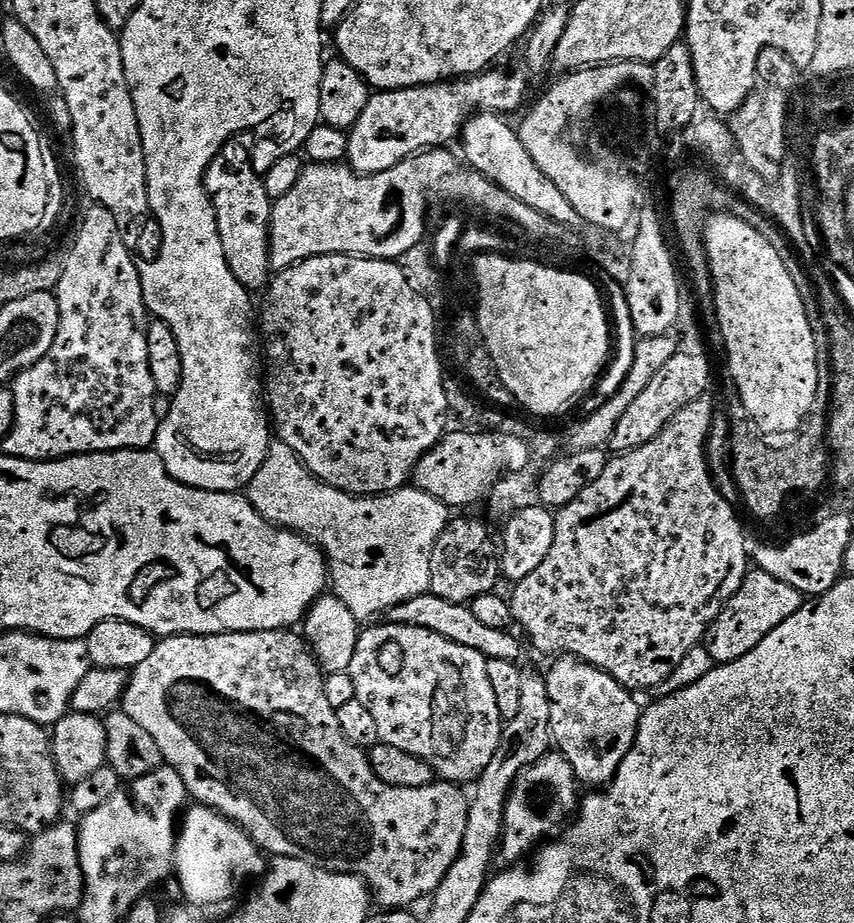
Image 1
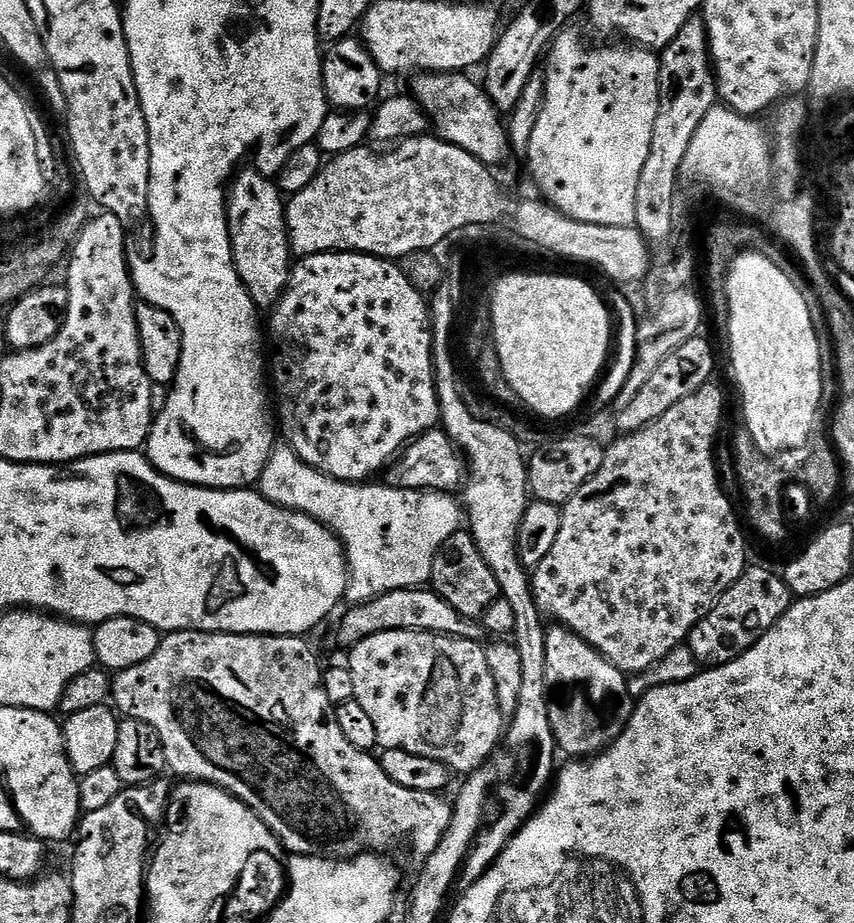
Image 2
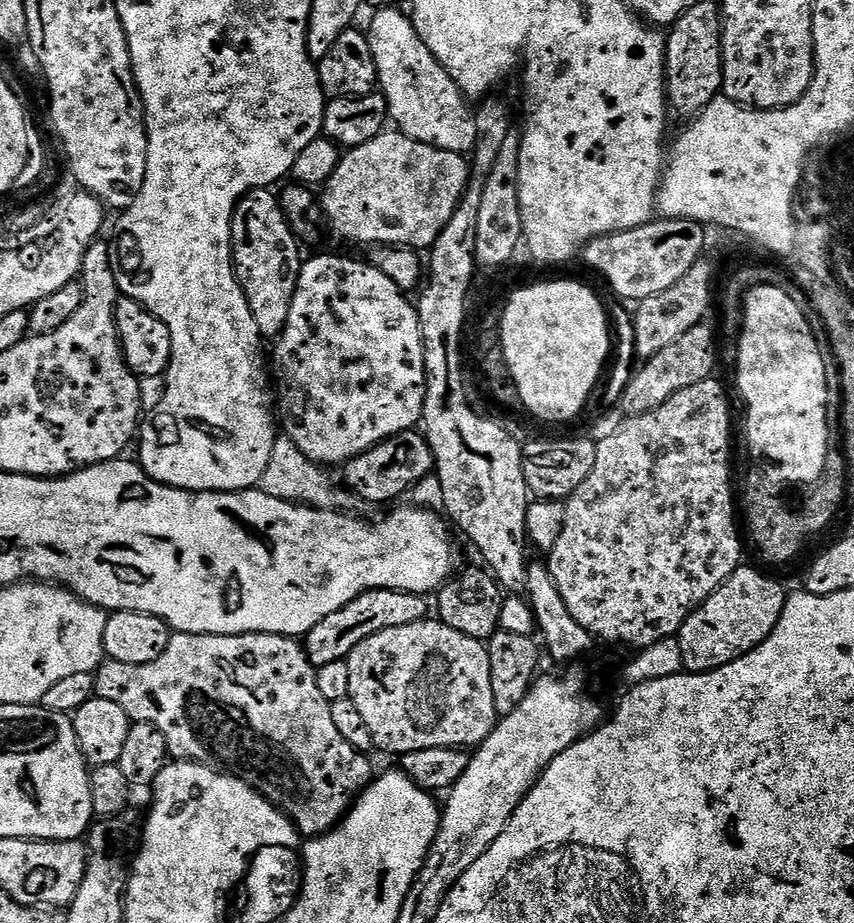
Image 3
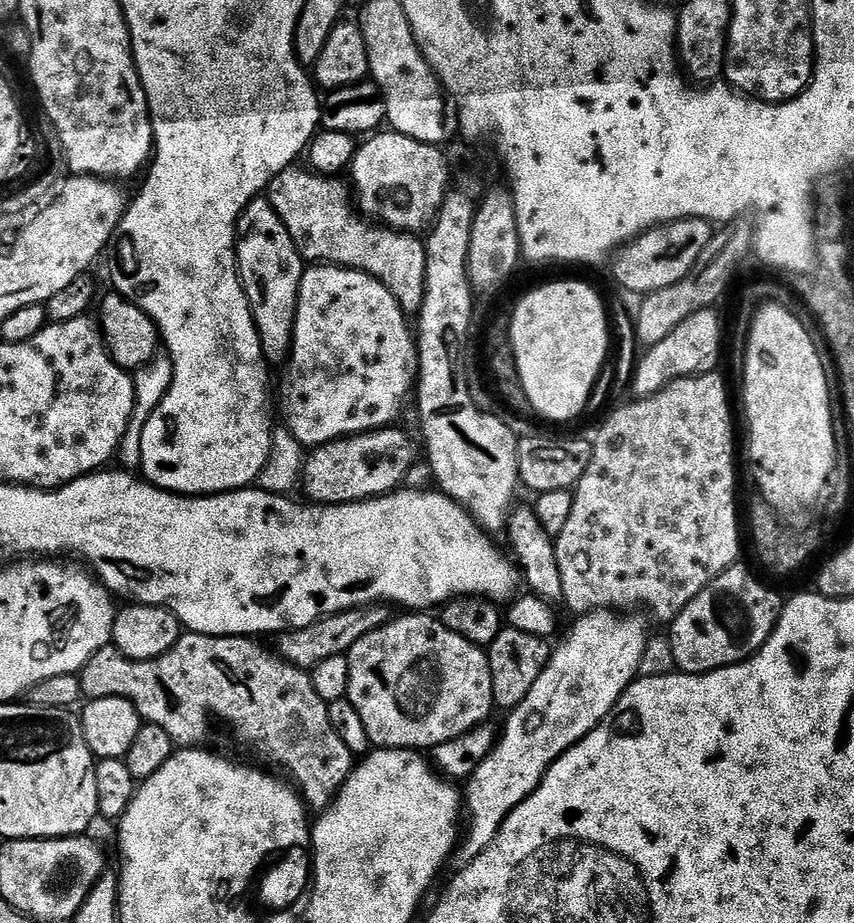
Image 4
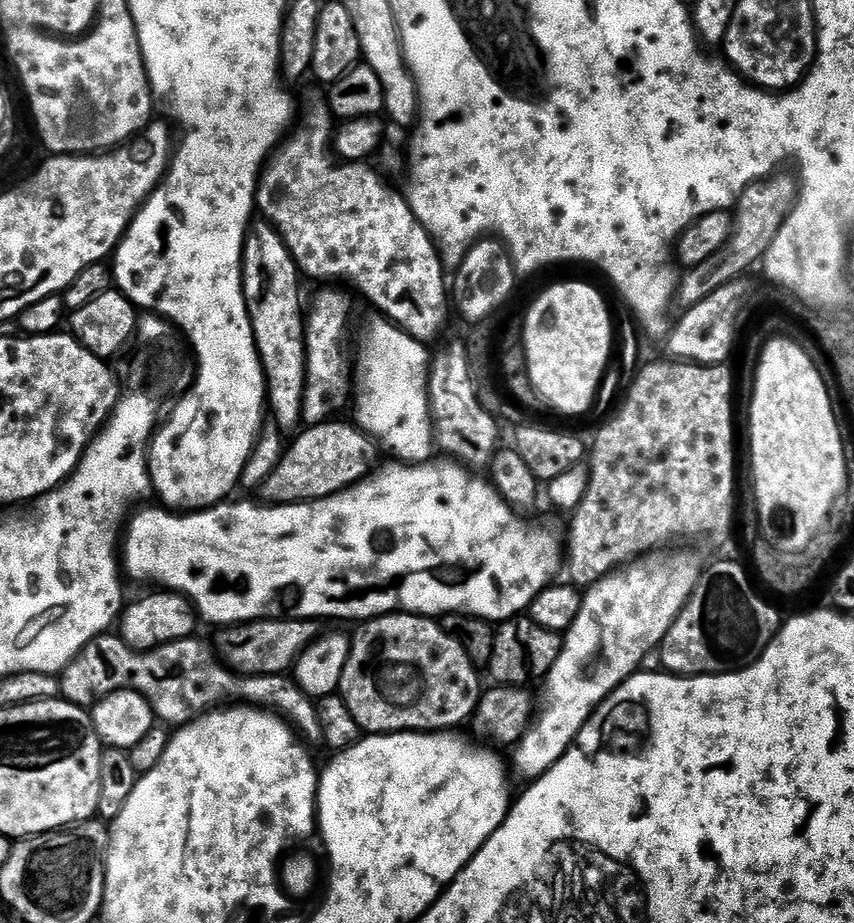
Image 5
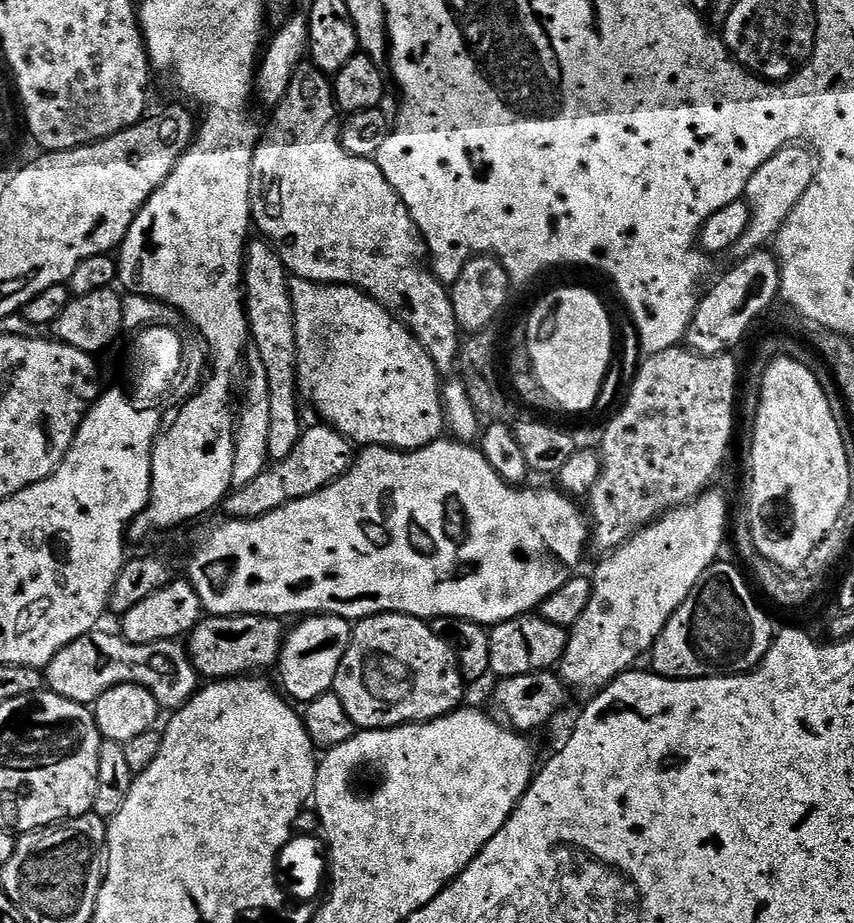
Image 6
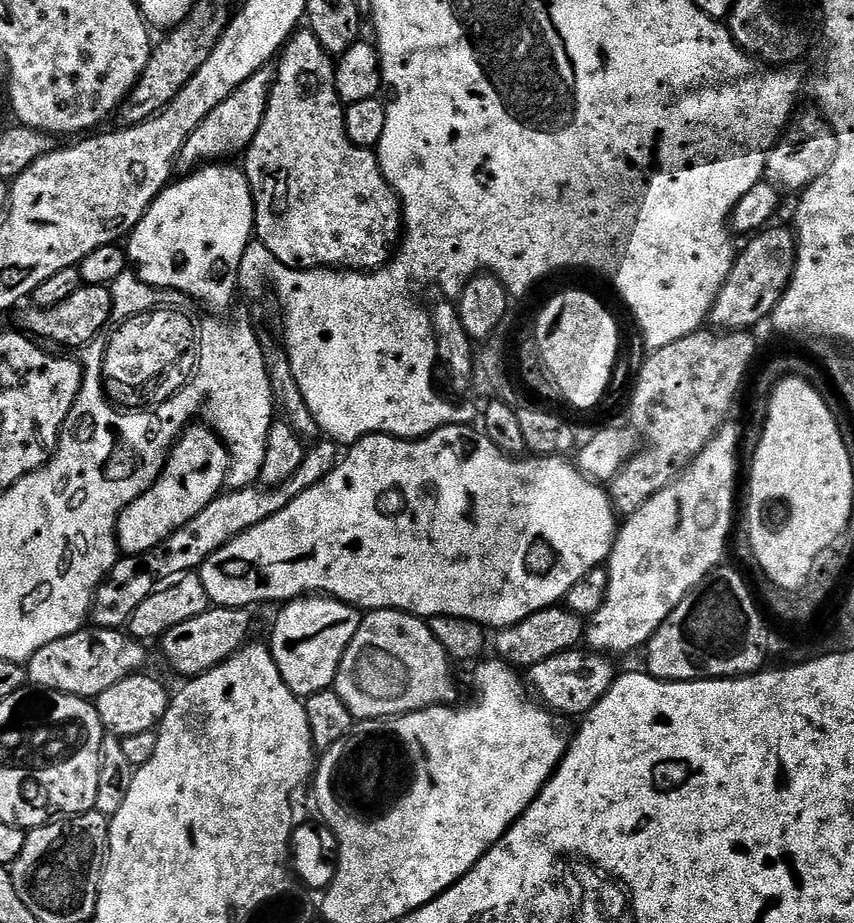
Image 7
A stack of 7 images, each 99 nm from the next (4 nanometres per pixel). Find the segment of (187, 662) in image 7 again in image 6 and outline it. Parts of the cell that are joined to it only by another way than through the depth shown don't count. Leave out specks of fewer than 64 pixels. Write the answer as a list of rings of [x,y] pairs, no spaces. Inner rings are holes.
[[[205,615],[186,637],[188,655],[197,673],[208,682],[259,673],[264,670],[260,668],[273,667],[279,661],[286,635],[286,628],[280,624],[274,616]]]

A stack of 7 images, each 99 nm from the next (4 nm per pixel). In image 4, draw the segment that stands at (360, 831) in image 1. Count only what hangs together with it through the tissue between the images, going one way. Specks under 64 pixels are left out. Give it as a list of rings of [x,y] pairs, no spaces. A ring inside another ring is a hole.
[[[188,632],[181,635],[180,640],[166,654],[162,654],[153,660],[131,660],[123,656],[114,646],[109,646],[98,650],[88,662],[84,669],[78,673],[80,677],[80,691],[88,700],[97,700],[98,698],[126,698],[132,701],[132,705],[138,710],[141,721],[153,724],[154,726],[162,726],[162,730],[166,730],[166,734],[170,734],[170,738],[180,746],[200,746],[205,742],[204,739],[215,730],[216,724],[228,724],[228,728],[241,740],[244,744],[249,744],[252,748],[257,748],[264,756],[269,756],[276,764],[281,764],[286,771],[292,772],[291,779],[298,785],[298,791],[305,803],[308,805],[312,800],[324,800],[330,804],[336,792],[339,791],[344,781],[348,779],[349,773],[354,767],[354,757],[351,750],[346,746],[346,742],[342,742],[342,738],[338,738],[338,734],[334,730],[334,726],[330,726],[330,714],[328,713],[328,701],[318,698],[318,690],[314,690],[312,685],[312,677],[305,669],[296,668],[288,663],[287,660],[281,660],[279,655],[268,653],[264,649],[256,645],[255,639],[246,636],[203,636],[197,632]]]

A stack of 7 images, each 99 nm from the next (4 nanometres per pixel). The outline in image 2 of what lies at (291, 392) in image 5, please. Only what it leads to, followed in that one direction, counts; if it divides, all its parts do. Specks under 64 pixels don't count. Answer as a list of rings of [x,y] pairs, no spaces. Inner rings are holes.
[[[255,167],[242,172],[231,181],[226,196],[232,261],[257,309],[271,310],[284,295],[294,263],[292,250],[288,246],[286,200],[275,179],[263,176]]]

